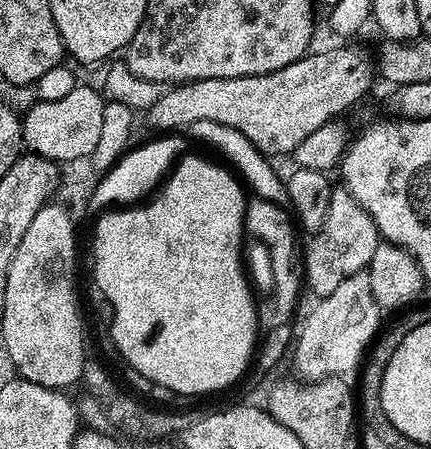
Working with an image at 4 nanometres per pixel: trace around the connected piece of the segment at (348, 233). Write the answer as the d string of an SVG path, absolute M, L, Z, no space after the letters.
M344 186L334 187L331 202L327 206L327 218L318 232L312 233L308 239L309 245L303 248L303 280L308 291L310 288L317 298L332 294L339 282L351 278L356 272L366 271L371 258L375 258L379 243L377 227L371 214L367 214L367 210L355 202Z

